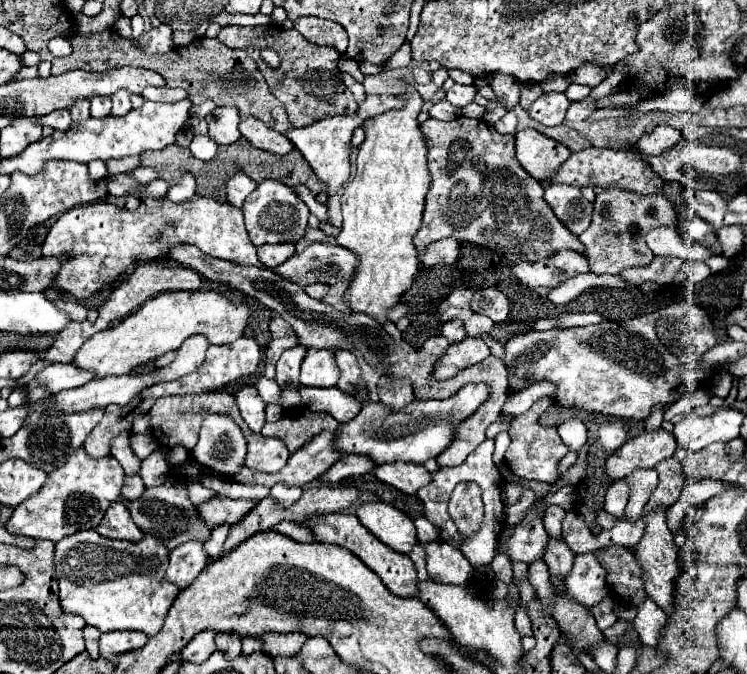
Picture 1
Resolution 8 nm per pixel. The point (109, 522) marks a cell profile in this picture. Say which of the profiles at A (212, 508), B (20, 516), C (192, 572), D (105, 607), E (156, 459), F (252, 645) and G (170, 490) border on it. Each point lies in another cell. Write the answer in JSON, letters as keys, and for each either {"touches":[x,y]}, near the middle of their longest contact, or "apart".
{"A":"apart","B":{"touches":[104,513]},"C":"apart","D":{"touches":[118,538]},"E":"apart","F":"apart","G":{"touches":[132,520]}}

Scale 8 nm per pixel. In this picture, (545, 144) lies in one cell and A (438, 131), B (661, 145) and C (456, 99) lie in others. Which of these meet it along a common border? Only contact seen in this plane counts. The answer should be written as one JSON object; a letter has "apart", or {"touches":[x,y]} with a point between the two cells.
{"A":{"touches":[522,165]},"B":"apart","C":"apart"}

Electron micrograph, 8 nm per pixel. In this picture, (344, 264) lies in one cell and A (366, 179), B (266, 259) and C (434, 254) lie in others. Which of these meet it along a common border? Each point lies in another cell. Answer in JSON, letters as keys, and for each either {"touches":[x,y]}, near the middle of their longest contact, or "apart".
{"A":{"touches":[355,254]},"B":{"touches":[286,260]},"C":"apart"}

